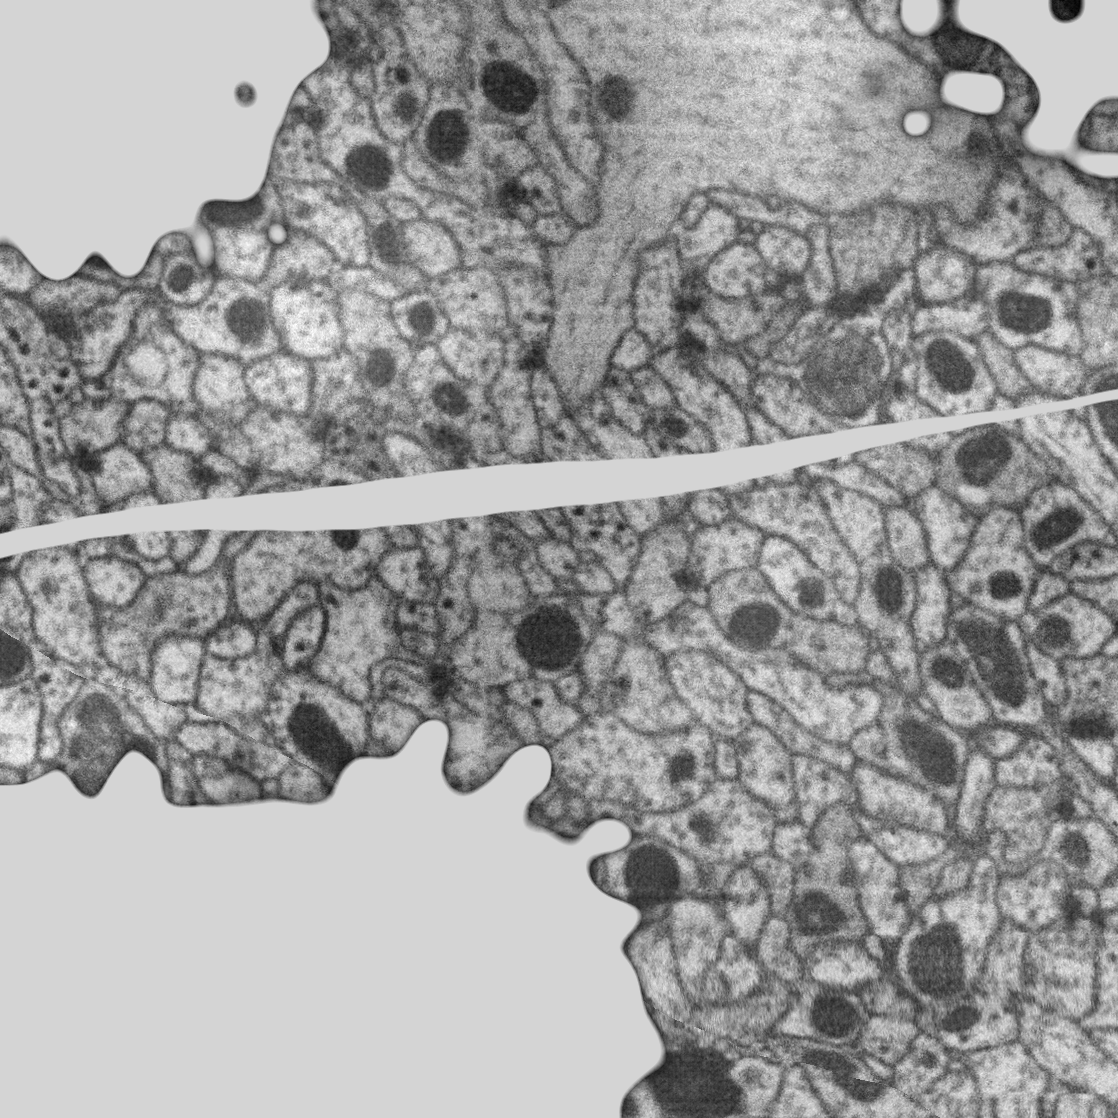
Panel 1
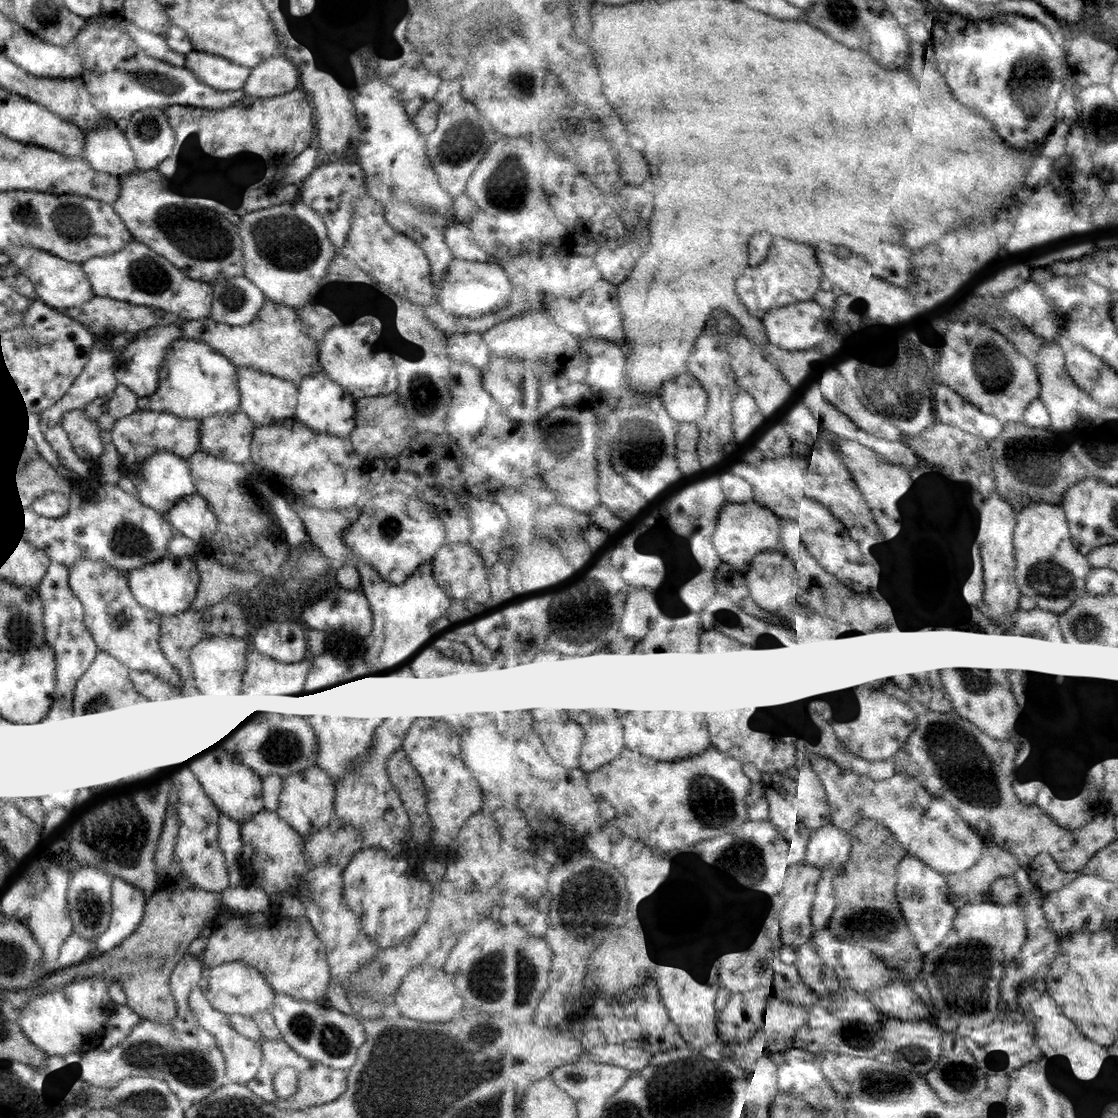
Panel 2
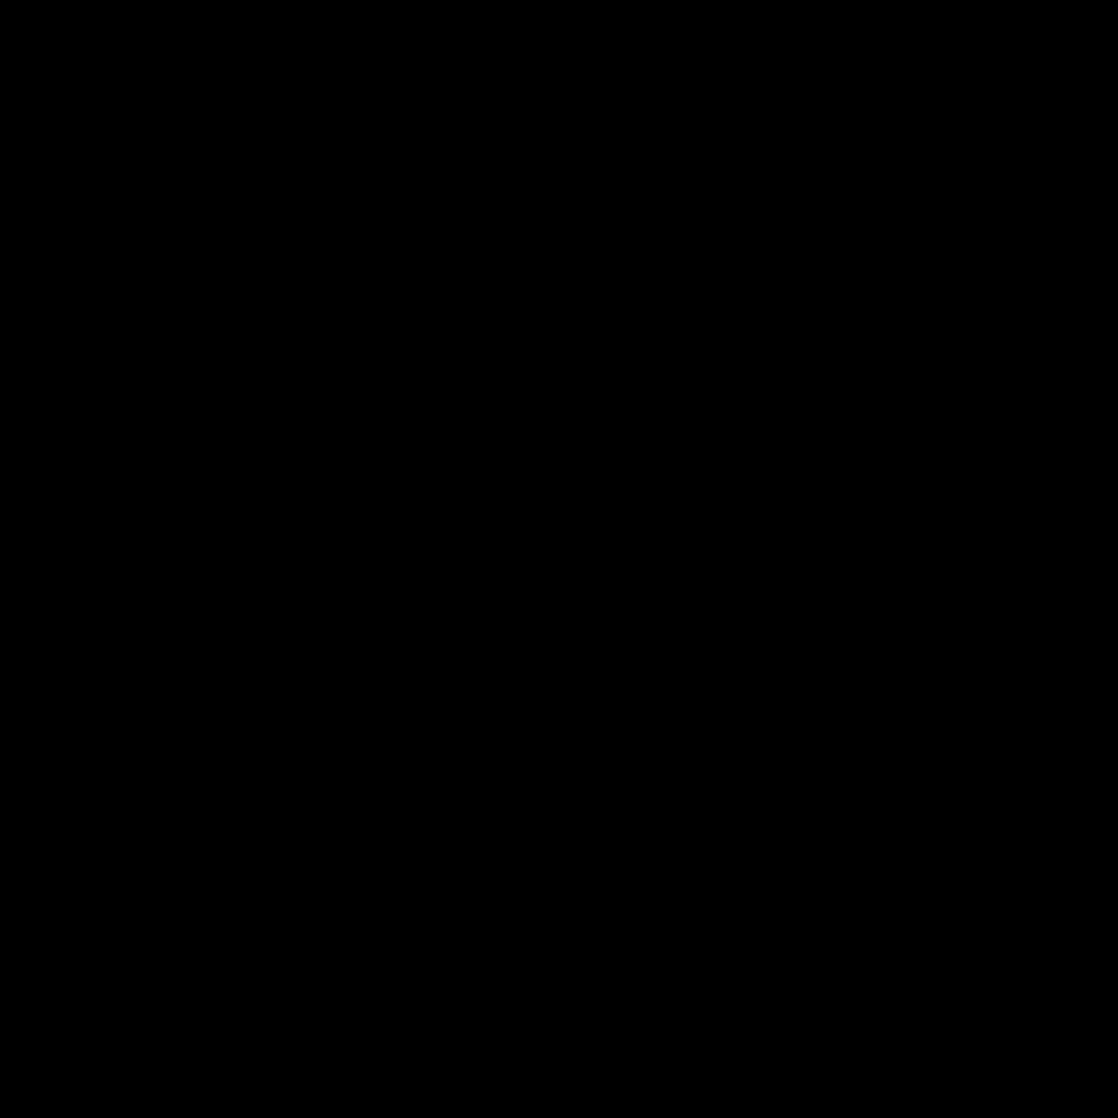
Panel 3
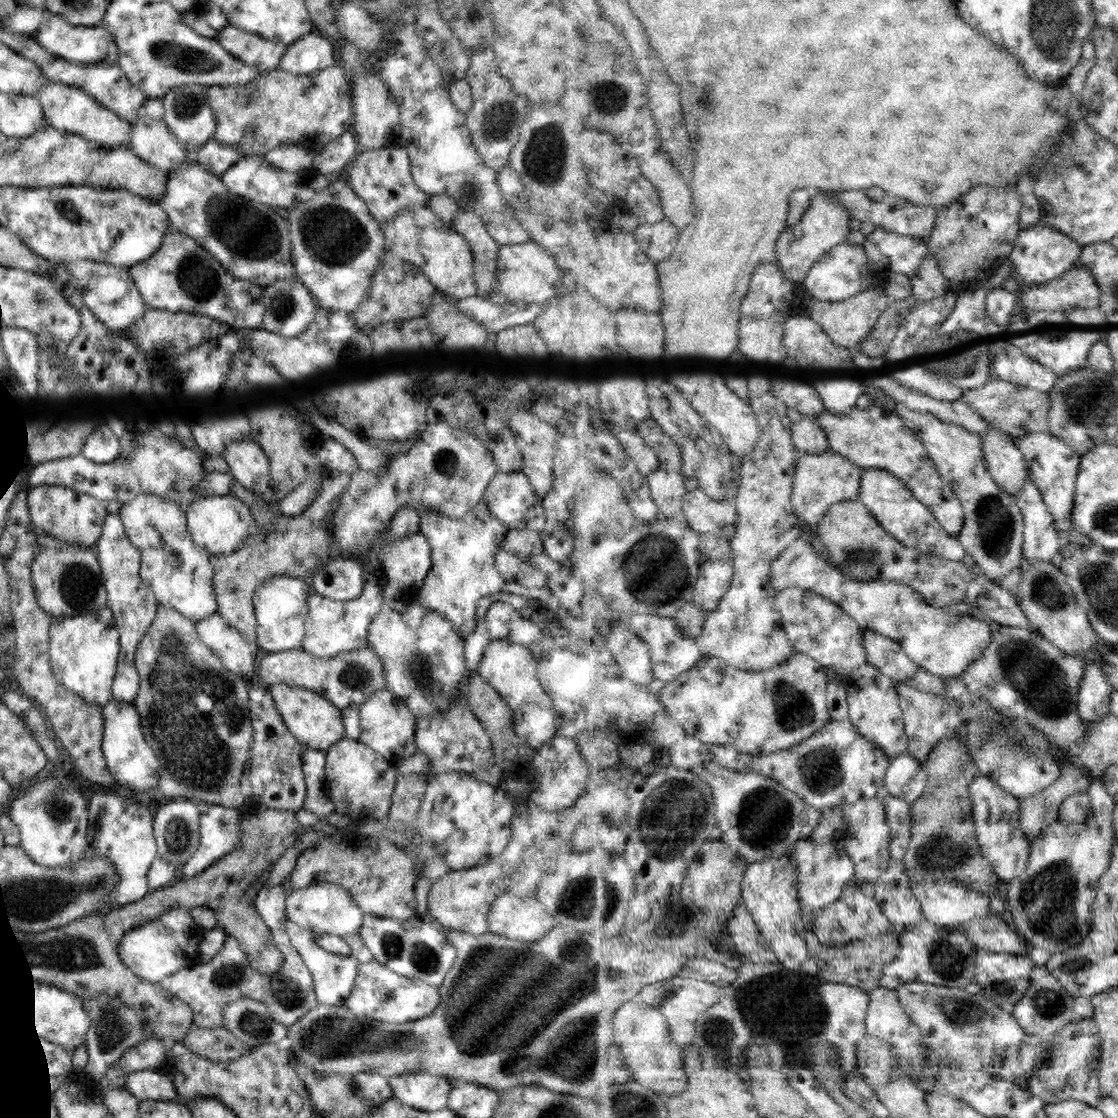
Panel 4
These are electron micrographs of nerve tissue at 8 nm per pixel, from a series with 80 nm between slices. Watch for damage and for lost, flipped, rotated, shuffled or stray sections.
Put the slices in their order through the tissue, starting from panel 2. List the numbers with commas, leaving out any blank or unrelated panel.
2, 4, 1

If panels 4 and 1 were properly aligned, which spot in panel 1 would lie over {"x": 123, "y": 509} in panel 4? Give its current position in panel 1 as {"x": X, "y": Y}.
{"x": 20, "y": 569}

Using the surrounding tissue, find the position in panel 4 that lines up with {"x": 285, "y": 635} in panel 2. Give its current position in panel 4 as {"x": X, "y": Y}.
{"x": 345, "y": 575}

